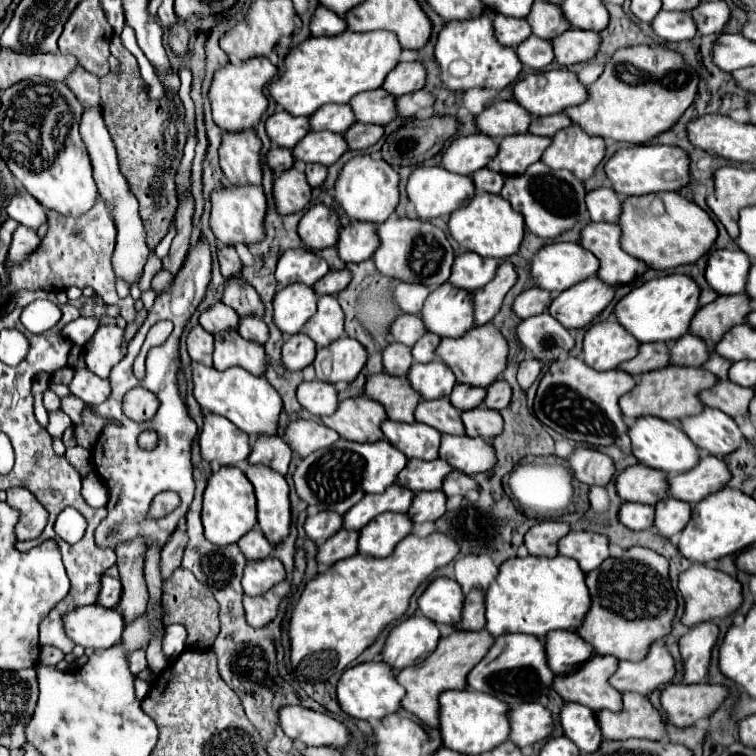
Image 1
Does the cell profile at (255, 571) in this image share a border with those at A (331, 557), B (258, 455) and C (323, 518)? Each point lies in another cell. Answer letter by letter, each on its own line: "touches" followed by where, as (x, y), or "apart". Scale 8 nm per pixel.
A: apart
B: apart
C: apart

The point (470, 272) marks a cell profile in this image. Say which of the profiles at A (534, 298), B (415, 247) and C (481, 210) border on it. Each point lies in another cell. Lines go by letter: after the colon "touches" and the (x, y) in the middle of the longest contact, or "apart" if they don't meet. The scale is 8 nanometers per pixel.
A: apart
B: touches (450, 267)
C: touches (484, 256)

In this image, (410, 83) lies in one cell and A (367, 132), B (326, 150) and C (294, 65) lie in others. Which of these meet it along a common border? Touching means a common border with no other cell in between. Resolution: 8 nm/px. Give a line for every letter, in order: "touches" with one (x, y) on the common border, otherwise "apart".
A: apart
B: apart
C: touches (388, 74)

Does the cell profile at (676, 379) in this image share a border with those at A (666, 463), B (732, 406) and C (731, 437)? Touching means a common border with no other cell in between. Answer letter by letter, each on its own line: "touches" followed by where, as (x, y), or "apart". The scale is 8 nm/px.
A: touches (656, 416)
B: touches (705, 389)
C: touches (691, 415)

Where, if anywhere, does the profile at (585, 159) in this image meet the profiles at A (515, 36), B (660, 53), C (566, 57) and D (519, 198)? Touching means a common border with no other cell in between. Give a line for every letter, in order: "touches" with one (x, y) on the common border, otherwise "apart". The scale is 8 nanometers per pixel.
A: apart
B: touches (587, 133)
C: apart
D: touches (563, 169)

